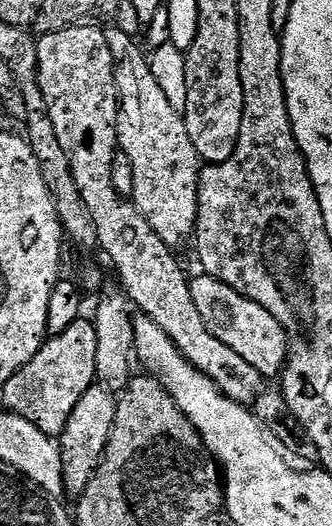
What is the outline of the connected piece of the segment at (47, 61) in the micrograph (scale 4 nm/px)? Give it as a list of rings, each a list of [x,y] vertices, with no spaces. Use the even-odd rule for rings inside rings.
[[[93,23],[79,24],[76,28],[65,28],[59,32],[47,32],[38,40],[39,50],[39,84],[40,91],[44,94],[44,101],[47,103],[48,115],[52,118],[53,129],[56,130],[56,137],[60,142],[64,153],[67,154],[71,163],[71,172],[76,180],[76,185],[80,188],[80,195],[84,198],[84,203],[88,206],[88,211],[95,222],[96,234],[98,235],[99,249],[106,251],[108,259],[114,263],[114,268],[118,271],[118,276],[122,279],[121,287],[127,296],[130,297],[131,305],[134,305],[141,315],[146,316],[172,342],[184,355],[189,358],[197,368],[228,398],[232,398],[237,404],[253,405],[257,400],[259,392],[263,391],[264,378],[236,350],[231,350],[229,346],[224,346],[208,330],[204,324],[204,318],[200,316],[200,310],[196,310],[196,302],[192,302],[192,290],[190,280],[186,272],[182,269],[182,264],[177,260],[175,249],[162,241],[160,234],[152,230],[148,224],[148,218],[140,214],[140,210],[134,204],[133,199],[127,198],[119,192],[114,185],[112,178],[112,166],[118,153],[118,87],[114,77],[114,59],[112,50],[108,50],[108,38],[101,27]]]

